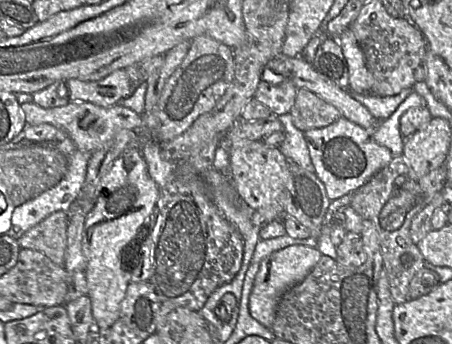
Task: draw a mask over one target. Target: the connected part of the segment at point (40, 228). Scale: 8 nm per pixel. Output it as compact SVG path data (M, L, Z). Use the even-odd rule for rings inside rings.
M54 212L28 230L17 240L18 244L21 249L39 251L55 264L64 265L67 225L67 212Z

